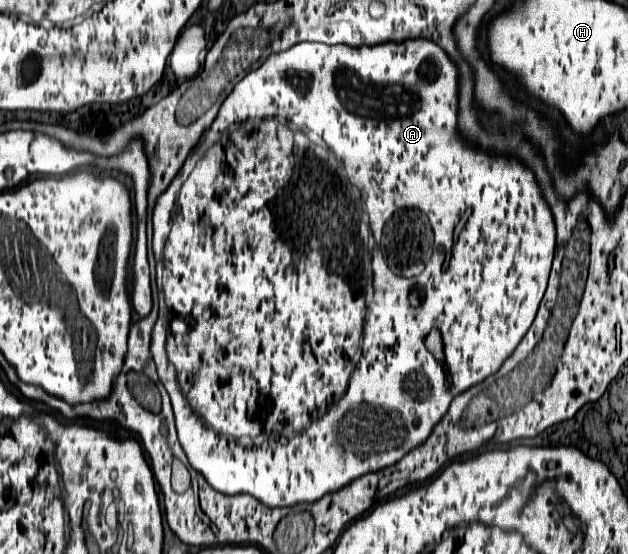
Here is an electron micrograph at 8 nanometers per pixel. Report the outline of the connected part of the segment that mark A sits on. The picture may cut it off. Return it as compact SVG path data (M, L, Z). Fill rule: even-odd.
M407 39L403 43L381 43L381 45L363 45L363 47L349 47L349 45L323 45L323 43L297 43L295 47L287 49L287 51L281 51L281 53L271 53L263 65L255 71L249 71L239 83L235 83L231 95L227 95L227 99L223 101L221 109L219 109L219 115L215 117L215 121L211 123L211 127L203 133L203 139L199 141L199 144L189 154L182 169L172 180L171 185L167 191L163 191L163 195L159 195L157 203L153 211L153 240L152 248L157 264L165 265L163 267L163 273L156 273L156 281L158 286L163 286L163 295L160 295L159 301L159 315L153 331L151 331L151 355L153 355L153 361L157 365L157 371L159 371L159 381L165 383L165 389L171 397L171 403L173 403L173 413L175 413L175 425L177 425L177 435L179 435L179 443L191 463L191 467L201 473L205 477L205 481L219 493L223 495L239 495L239 493L249 493L253 495L255 499L259 499L263 505L267 507L289 507L289 505L297 505L297 503L315 503L319 501L323 495L331 493L331 491L339 491L343 487L347 487L347 483L355 481L359 475L367 475L369 471L381 471L383 467L391 467L391 463L399 463L399 459L403 459L403 455L407 455L409 451L413 451L415 447L419 447L419 443L427 441L427 435L431 435L431 431L435 429L435 423L439 423L439 419L443 419L443 415L447 413L447 407L451 405L451 399L455 399L455 395L461 395L463 391L467 391L469 387L485 381L489 375L497 373L499 367L503 365L503 361L517 349L517 345L521 343L521 339L525 337L525 333L529 331L535 315L537 315L537 309L539 309L539 303L543 299L543 293L545 293L545 287L547 287L547 279L549 279L549 271L551 271L551 261L553 261L553 251L555 251L555 223L553 223L553 215L547 207L547 203L543 201L541 193L539 193L539 185L533 177L533 173L523 167L521 163L513 161L513 159L505 159L505 157L491 157L479 149L471 149L455 131L457 127L457 69L455 65L449 61L449 57L445 55L445 51L435 45L433 41L427 41L427 39ZM471 209L471 219L467 219L463 231L459 233L457 241L455 241L455 229L459 225L459 221L463 219L465 211ZM371 231L373 231L373 237L377 241L377 247L379 251L373 253L373 267L371 267L371 245L369 245L369 239L371 239ZM373 271L375 271L375 297L373 297L373 303L365 305L365 299L367 295L371 295L373 291ZM433 327L439 327L441 333L443 333L443 341L445 341L445 365L451 373L451 383L445 383L445 373L443 373L443 367L437 365L435 357L427 351L425 347L425 337L429 335L429 331ZM359 343L361 343L361 361L359 365L353 363L353 357L357 355L359 351Z

